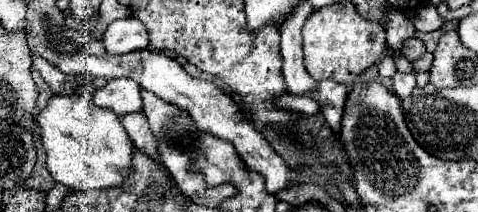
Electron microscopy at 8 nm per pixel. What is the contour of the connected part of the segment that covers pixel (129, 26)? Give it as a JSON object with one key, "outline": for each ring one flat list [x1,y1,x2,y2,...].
{"outline":[[136,17,116,19,102,33,102,43,112,55,124,55,148,47,148,31]]}

